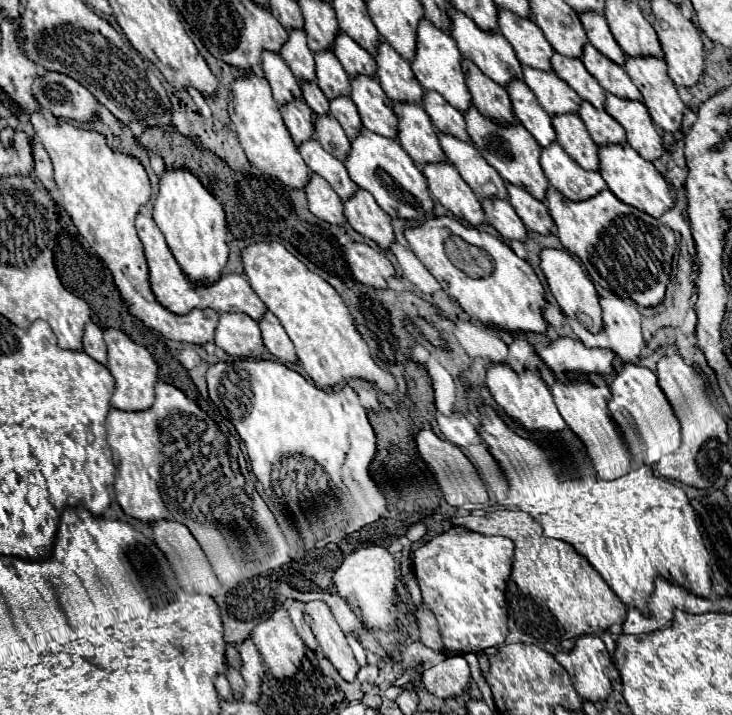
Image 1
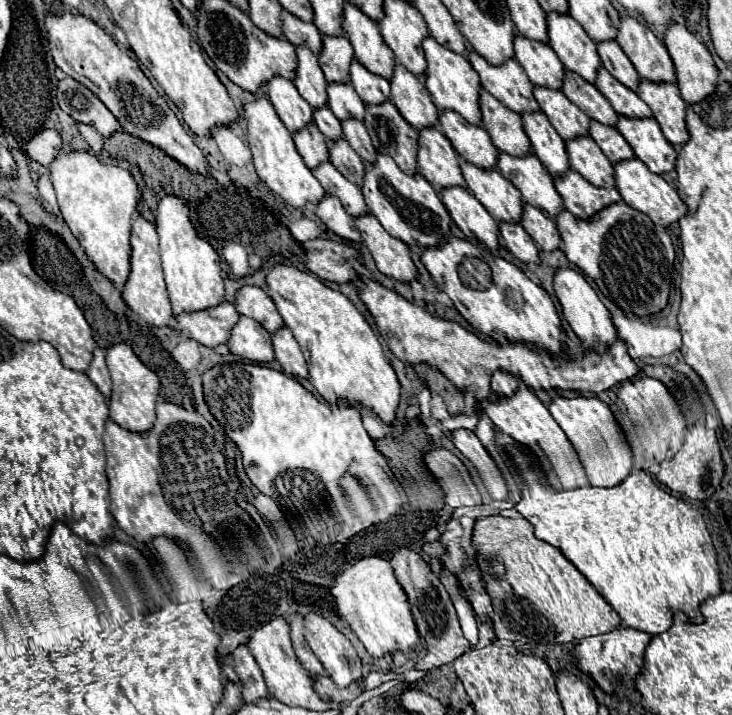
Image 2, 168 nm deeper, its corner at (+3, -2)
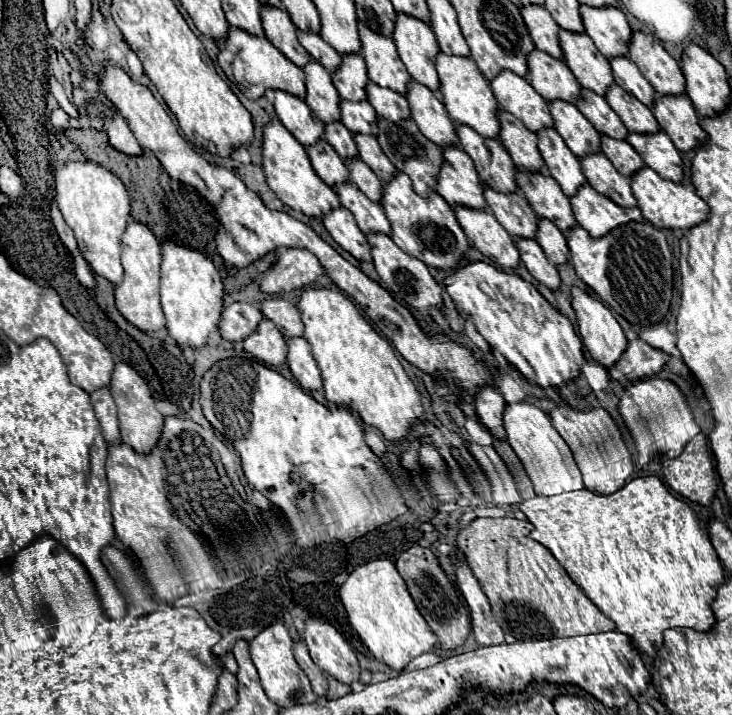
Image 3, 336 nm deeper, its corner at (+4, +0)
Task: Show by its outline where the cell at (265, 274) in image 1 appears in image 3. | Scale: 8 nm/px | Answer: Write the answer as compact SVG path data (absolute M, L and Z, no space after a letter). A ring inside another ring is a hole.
M307 287L301 291L301 297L297 299L297 309L301 313L301 321L305 325L303 337L311 345L311 353L319 365L325 399L337 405L345 405L349 409L355 409L363 423L377 427L389 441L399 441L407 435L409 427L417 423L417 419L423 415L419 391L415 389L413 381L403 371L399 359L395 357L393 347L385 337L381 337L355 309L355 305L337 289L313 289Z

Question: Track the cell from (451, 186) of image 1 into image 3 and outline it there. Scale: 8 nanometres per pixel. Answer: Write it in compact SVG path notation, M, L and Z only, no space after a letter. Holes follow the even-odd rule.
M463 205L453 209L465 235L483 255L503 269L513 269L519 265L519 251L513 245L513 237L501 227L493 213L487 209L471 209Z

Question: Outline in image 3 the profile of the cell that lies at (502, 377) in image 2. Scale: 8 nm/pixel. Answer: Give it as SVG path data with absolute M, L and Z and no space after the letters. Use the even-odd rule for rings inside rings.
M483 387L475 399L475 409L481 419L481 423L489 429L489 433L497 439L505 439L503 431L503 411L505 411L505 399L495 387Z

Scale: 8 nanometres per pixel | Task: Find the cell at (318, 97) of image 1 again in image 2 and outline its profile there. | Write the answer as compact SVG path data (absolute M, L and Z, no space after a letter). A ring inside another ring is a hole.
M322 107L322 109L314 111L314 123L316 123L316 127L322 131L322 135L326 139L336 141L336 139L342 137L342 125L328 107Z

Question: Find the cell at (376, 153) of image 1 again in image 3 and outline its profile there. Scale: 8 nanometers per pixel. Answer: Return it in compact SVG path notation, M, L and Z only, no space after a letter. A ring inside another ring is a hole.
M397 171L391 181L385 183L383 187L383 197L381 197L381 207L391 223L391 239L395 245L399 245L405 253L417 257L419 261L427 263L429 267L437 269L455 269L459 265L459 259L467 251L467 237L461 229L461 225L455 219L455 213L451 205L439 195L439 193L429 193L429 197L419 197L413 191L411 179L403 173Z

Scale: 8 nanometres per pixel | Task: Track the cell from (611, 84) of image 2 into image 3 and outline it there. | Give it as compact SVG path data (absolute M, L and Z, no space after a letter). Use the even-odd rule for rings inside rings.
M617 83L609 87L609 91L605 93L605 99L609 101L611 109L621 117L621 121L625 123L629 131L633 133L657 133L659 131L659 123L653 117L651 109L643 105L631 93L625 93Z

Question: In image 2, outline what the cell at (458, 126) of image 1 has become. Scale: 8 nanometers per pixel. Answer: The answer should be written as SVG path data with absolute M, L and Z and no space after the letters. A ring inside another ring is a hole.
M454 111L440 113L440 131L452 141L454 149L472 165L494 169L498 163L498 149L484 127L470 125Z

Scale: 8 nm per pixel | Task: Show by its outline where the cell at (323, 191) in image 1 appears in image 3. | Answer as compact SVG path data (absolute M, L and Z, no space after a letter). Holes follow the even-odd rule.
M337 207L331 209L325 217L323 217L323 225L329 231L329 235L345 249L349 251L355 259L359 261L371 261L371 253L369 253L369 243L365 233L357 227L353 215L349 209L345 207Z

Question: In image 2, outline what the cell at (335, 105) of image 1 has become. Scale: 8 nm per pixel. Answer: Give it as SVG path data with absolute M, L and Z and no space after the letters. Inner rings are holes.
M346 119L346 121L342 121L342 129L344 129L344 139L350 143L350 147L366 163L376 163L376 149L372 147L370 135L368 135L364 123L360 123L356 119Z

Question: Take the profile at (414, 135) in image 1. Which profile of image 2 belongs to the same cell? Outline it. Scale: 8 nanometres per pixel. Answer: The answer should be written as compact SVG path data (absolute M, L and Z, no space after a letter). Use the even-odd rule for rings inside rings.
M422 129L418 141L418 173L436 189L464 187L460 155L438 129Z

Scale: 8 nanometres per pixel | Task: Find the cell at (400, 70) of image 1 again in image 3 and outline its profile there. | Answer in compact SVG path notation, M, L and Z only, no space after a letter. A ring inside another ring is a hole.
M409 81L407 85L407 101L411 109L411 119L417 123L419 131L439 147L457 145L455 125L445 113L443 103L435 97L431 89L417 81Z

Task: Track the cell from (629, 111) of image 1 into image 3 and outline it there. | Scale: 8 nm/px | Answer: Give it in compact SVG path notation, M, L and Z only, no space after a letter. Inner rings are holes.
M665 131L657 133L629 133L627 143L641 155L647 167L657 171L663 179L679 183L683 177L683 161Z

